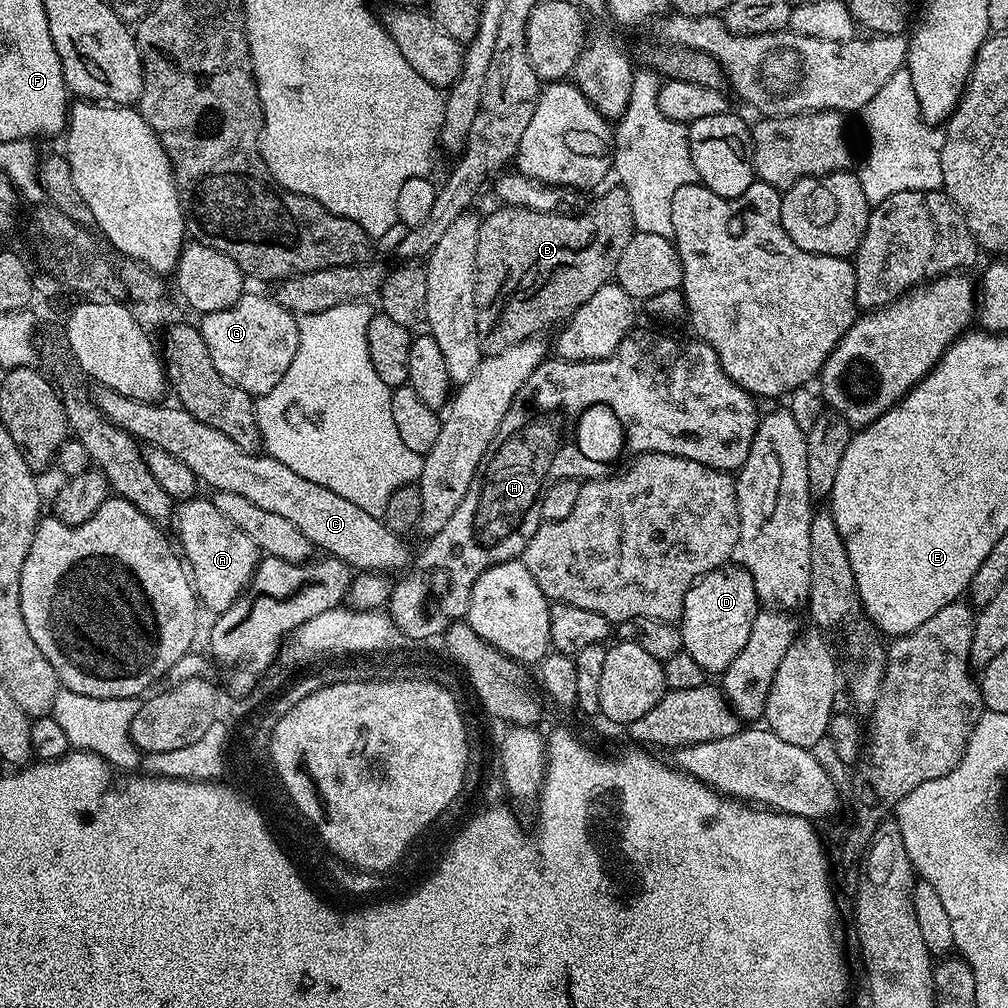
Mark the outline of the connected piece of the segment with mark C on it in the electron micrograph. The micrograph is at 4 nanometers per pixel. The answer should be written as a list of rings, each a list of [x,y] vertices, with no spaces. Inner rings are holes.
[[[97,387],[95,391],[94,403],[110,423],[117,424],[123,432],[129,432],[141,445],[166,450],[166,454],[178,458],[178,462],[185,466],[190,466],[201,485],[209,484],[209,489],[218,492],[239,494],[241,498],[254,502],[254,506],[266,510],[269,514],[278,514],[281,518],[286,518],[286,522],[294,522],[294,526],[298,526],[300,533],[312,543],[313,549],[320,551],[321,548],[321,553],[333,556],[335,560],[341,560],[349,568],[360,572],[392,574],[395,568],[404,570],[409,567],[410,552],[408,556],[405,541],[394,535],[381,517],[366,514],[362,506],[354,506],[354,502],[342,498],[342,494],[334,494],[334,490],[318,486],[318,482],[310,482],[310,478],[302,478],[302,474],[294,474],[290,466],[282,466],[282,462],[278,462],[273,456],[247,452],[234,446],[234,442],[230,442],[226,434],[214,430],[214,426],[206,426],[206,422],[198,422],[198,418],[194,418],[194,414],[190,414],[185,408],[167,408],[164,402],[138,402],[134,398],[126,398],[126,394],[118,394],[118,390],[109,388]]]

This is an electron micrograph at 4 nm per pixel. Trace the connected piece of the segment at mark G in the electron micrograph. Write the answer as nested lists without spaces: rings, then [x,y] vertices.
[[[252,290],[245,291],[243,296],[226,310],[214,310],[203,313],[199,317],[198,327],[202,334],[202,342],[206,342],[206,350],[210,350],[210,359],[214,361],[214,370],[222,374],[234,386],[246,390],[254,398],[259,398],[274,390],[286,374],[290,362],[294,362],[294,350],[298,348],[297,317],[285,310],[271,295],[259,296]]]

